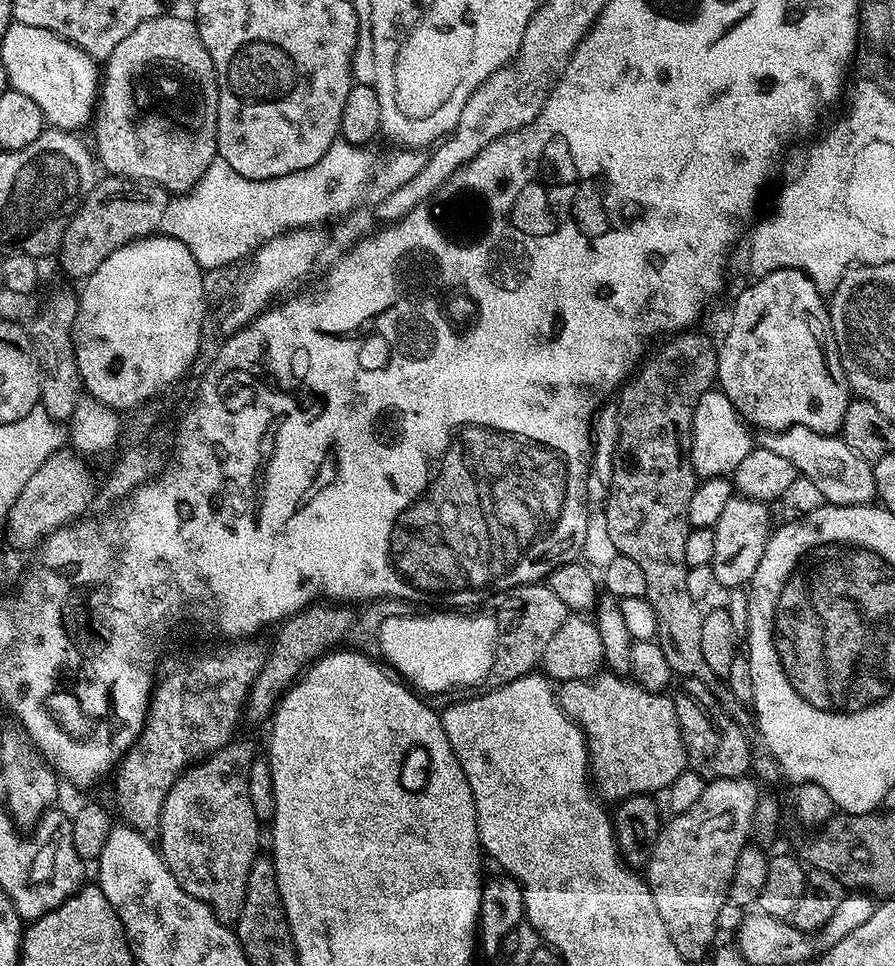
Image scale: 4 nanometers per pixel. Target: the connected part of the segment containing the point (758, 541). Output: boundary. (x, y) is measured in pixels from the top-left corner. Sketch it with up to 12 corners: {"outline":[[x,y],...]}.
{"outline":[[733,495],[714,534],[724,590],[754,578],[768,545],[767,503]]}

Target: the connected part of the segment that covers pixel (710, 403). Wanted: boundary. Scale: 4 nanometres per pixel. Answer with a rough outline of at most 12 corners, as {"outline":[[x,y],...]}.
{"outline":[[719,390],[698,398],[692,423],[697,477],[727,477],[754,440]]}

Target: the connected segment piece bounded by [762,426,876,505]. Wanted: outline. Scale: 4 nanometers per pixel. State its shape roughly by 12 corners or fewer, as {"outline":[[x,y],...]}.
{"outline":[[764,432],[827,503],[871,505],[872,464],[839,435]]}

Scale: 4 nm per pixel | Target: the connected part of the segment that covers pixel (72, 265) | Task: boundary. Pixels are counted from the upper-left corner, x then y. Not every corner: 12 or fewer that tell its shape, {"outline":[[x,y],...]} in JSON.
{"outline":[[113,175],[63,229],[77,282],[159,233],[170,193]]}

